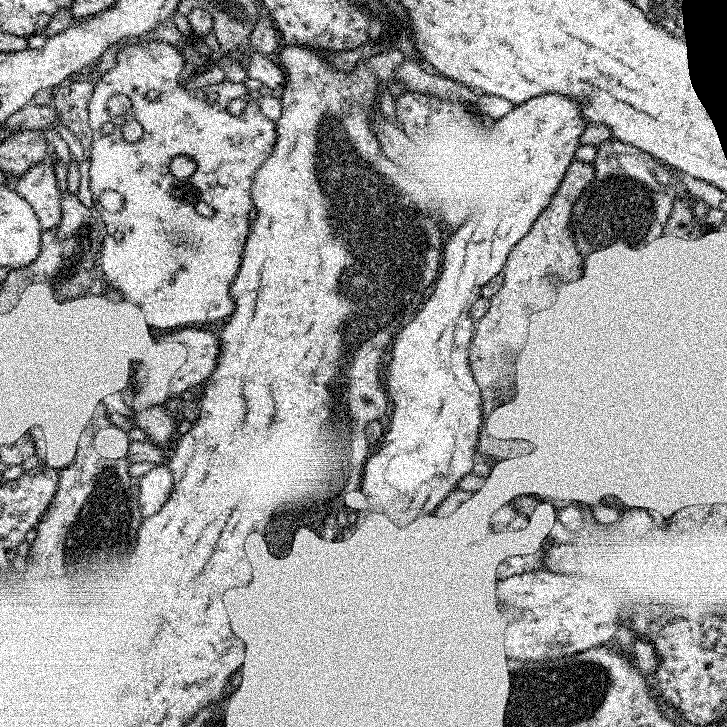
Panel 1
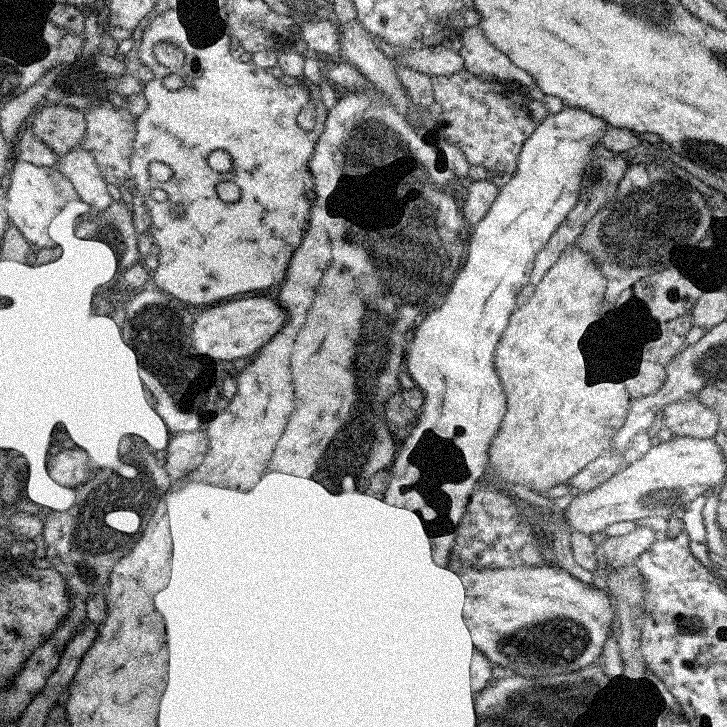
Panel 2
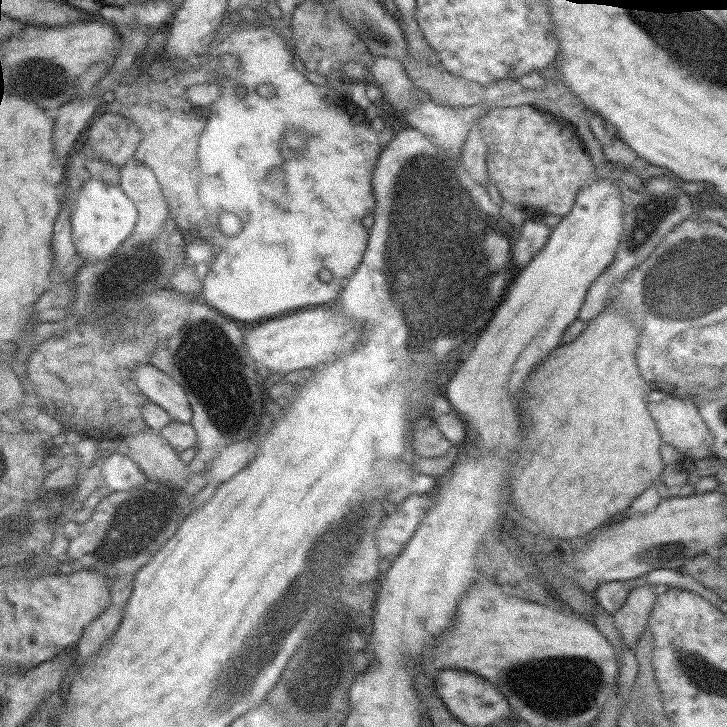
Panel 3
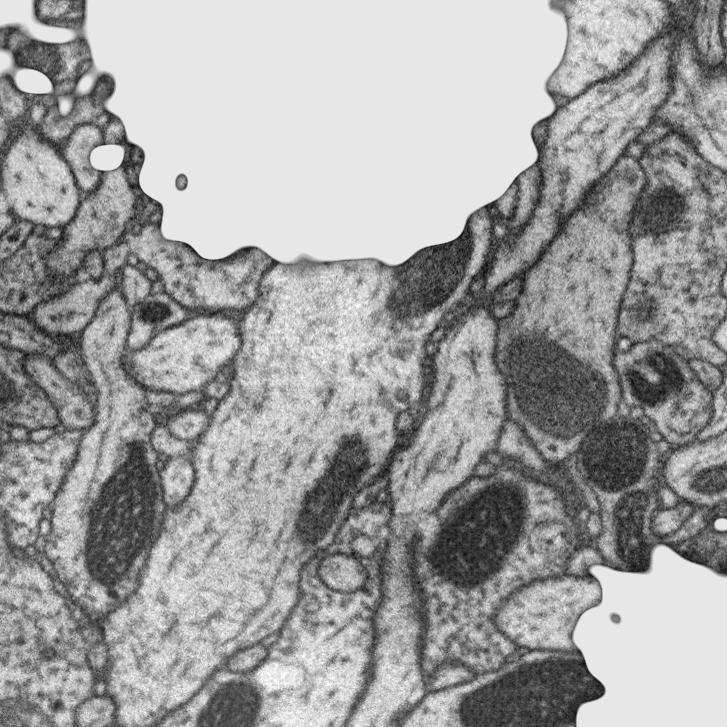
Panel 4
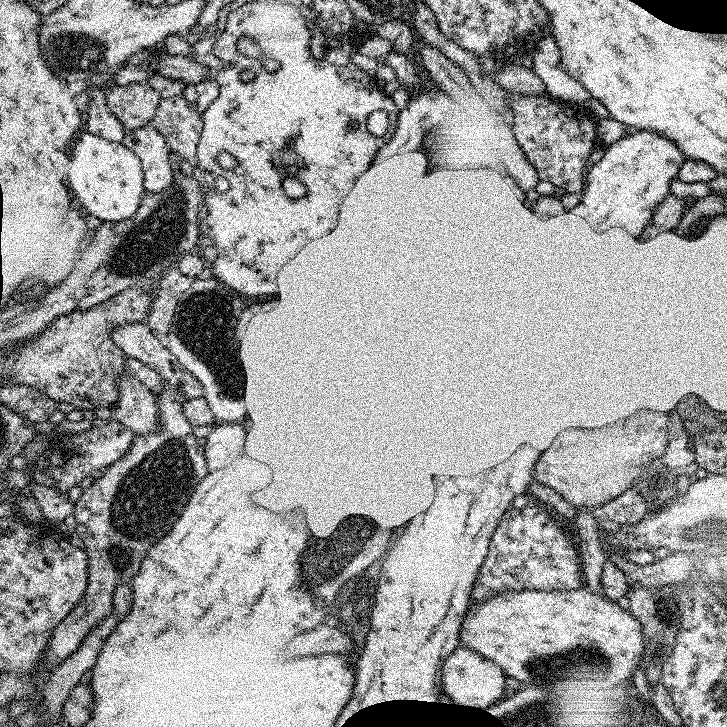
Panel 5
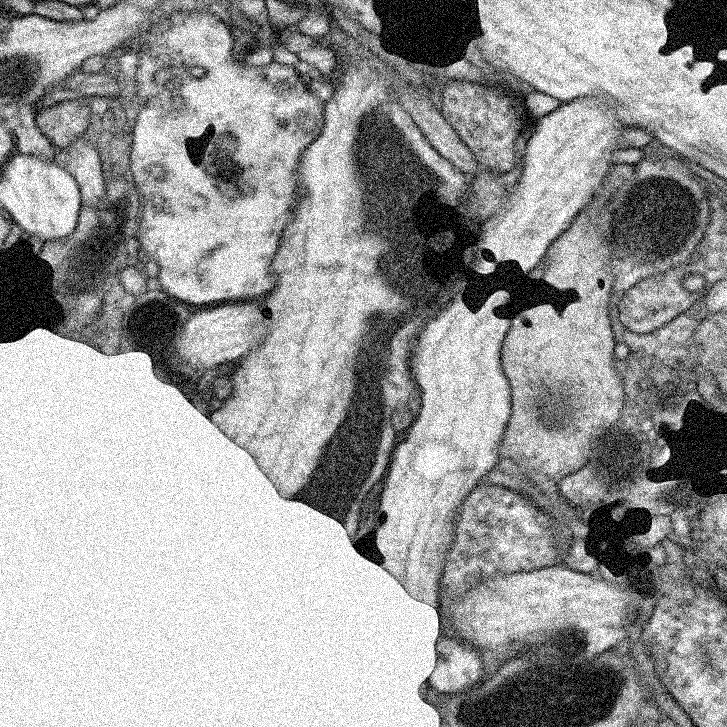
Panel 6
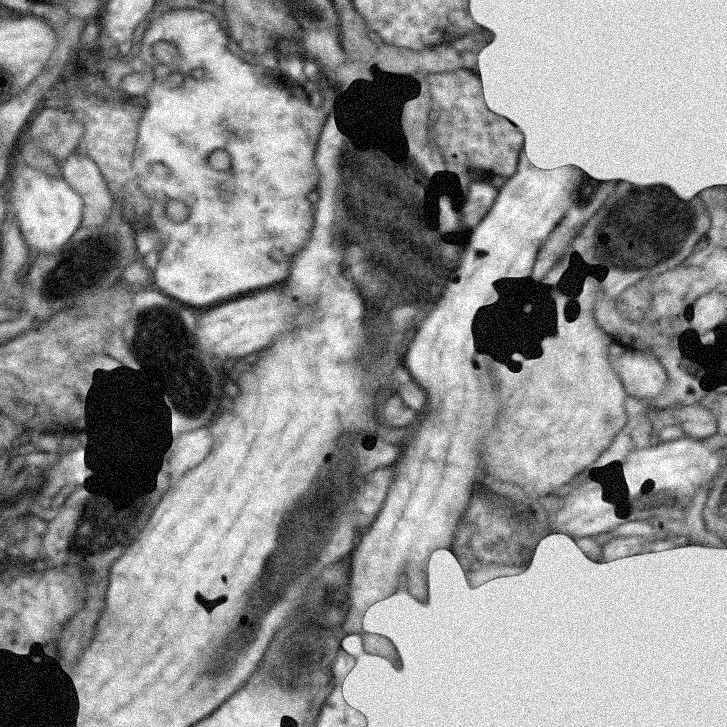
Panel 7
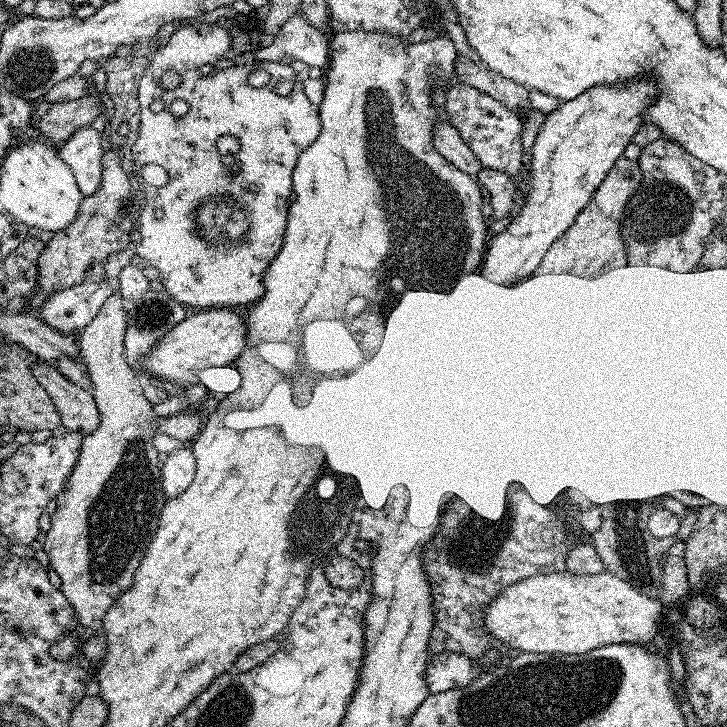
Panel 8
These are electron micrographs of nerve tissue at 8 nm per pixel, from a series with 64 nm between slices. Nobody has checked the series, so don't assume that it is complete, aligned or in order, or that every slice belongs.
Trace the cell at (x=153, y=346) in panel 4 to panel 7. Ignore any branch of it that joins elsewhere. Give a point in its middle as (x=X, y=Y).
(x=250, y=325)

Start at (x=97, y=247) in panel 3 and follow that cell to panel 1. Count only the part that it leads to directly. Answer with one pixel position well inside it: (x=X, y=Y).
(x=3, y=230)

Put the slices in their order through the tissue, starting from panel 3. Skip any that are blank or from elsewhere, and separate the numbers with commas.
3, 7, 2, 5, 6, 1, 8, 4

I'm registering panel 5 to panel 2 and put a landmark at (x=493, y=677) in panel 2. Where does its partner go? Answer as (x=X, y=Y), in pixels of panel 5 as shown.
(x=511, y=695)

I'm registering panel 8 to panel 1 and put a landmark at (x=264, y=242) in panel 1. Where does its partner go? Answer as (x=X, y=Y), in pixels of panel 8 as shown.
(x=303, y=224)

